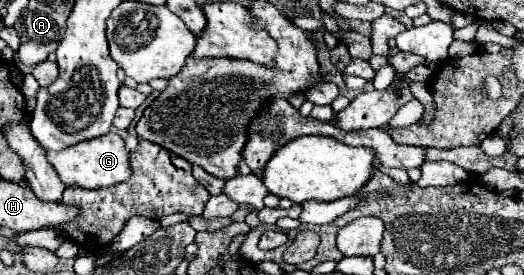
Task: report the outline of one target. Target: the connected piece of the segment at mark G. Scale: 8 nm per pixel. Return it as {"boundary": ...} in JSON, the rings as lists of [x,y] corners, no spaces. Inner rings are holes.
{"boundary":[[[108,133],[98,139],[78,143],[74,147],[68,147],[66,151],[58,151],[58,153],[48,151],[48,161],[56,169],[62,183],[68,187],[78,185],[84,189],[102,189],[102,187],[110,187],[116,183],[124,183],[126,179],[132,177],[130,151],[126,149],[124,139],[116,133]]]}

